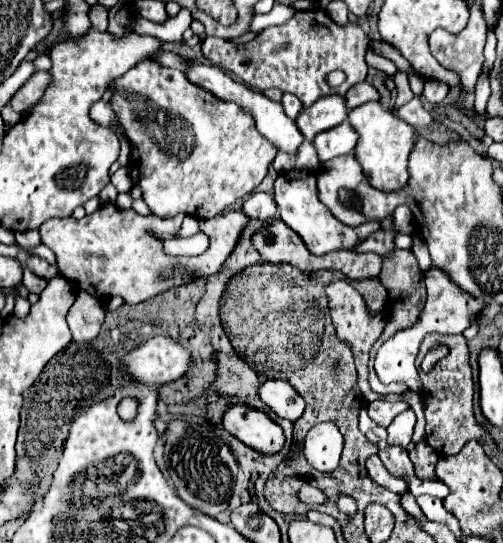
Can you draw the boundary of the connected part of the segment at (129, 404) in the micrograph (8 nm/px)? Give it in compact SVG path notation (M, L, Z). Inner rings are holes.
M126 398L126 400L120 402L118 414L122 416L122 420L132 420L132 418L134 418L134 412L136 412L136 400Z

